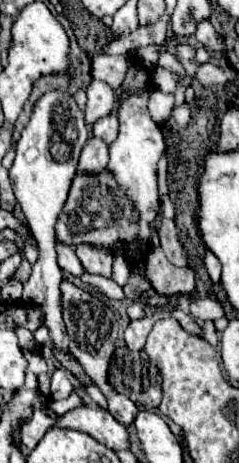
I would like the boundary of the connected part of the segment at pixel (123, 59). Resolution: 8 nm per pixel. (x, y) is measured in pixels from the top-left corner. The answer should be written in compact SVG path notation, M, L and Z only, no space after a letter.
M95 54L91 60L91 76L107 82L113 90L117 90L131 66L131 56L105 56Z

